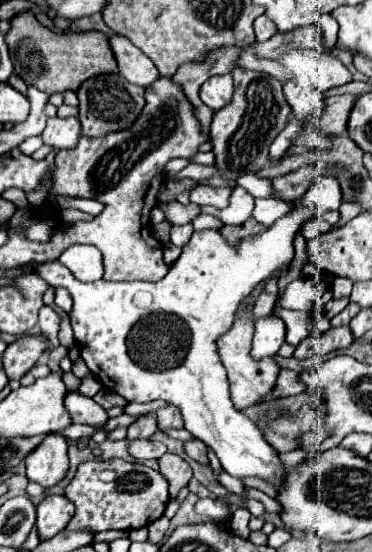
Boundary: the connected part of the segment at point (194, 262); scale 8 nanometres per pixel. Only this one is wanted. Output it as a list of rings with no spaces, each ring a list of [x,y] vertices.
[[[324,177],[318,179],[310,191],[296,201],[292,211],[278,219],[266,233],[260,233],[252,239],[242,241],[238,247],[230,247],[226,239],[220,235],[220,231],[194,231],[190,241],[182,247],[182,255],[178,261],[170,267],[168,275],[156,283],[150,281],[94,281],[94,283],[82,283],[78,281],[60,261],[42,265],[42,277],[52,287],[64,287],[72,299],[74,299],[74,311],[70,313],[72,331],[74,337],[82,349],[82,359],[86,361],[92,375],[98,377],[98,381],[118,395],[122,395],[128,401],[136,403],[148,403],[154,399],[164,399],[176,405],[182,411],[184,427],[200,441],[204,441],[208,447],[214,449],[218,455],[222,467],[232,477],[262,477],[268,481],[274,481],[276,487],[284,481],[282,463],[278,461],[276,451],[266,443],[262,431],[242,413],[238,413],[230,399],[230,383],[226,369],[218,357],[216,351],[216,339],[222,335],[222,331],[228,331],[228,325],[234,321],[234,311],[238,303],[252,293],[252,289],[266,277],[272,275],[272,271],[282,271],[288,267],[294,259],[292,253],[292,241],[296,231],[310,219],[318,217],[320,213],[328,209],[338,209],[342,201],[342,189],[338,179]]]

